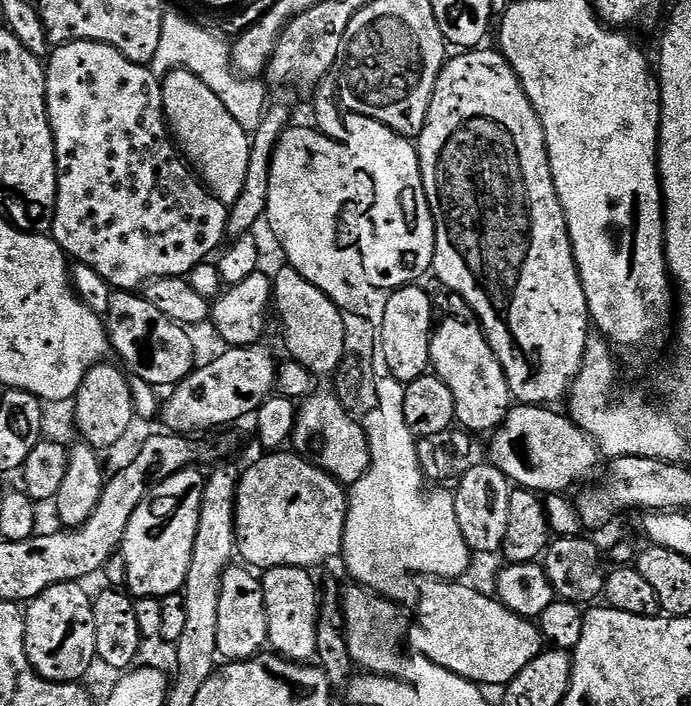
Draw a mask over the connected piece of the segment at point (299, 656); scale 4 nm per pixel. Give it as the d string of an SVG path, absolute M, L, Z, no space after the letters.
M283 564L263 573L264 609L268 619L268 644L279 655L293 662L308 662L317 655L318 624L321 597L316 592L316 580L307 568Z

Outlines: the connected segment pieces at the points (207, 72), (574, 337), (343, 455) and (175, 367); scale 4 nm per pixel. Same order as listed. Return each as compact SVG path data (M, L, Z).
M165 11L162 38L158 41L158 51L154 53L150 67L158 78L167 76L176 68L185 68L202 78L202 82L206 82L206 86L210 86L210 90L222 98L226 110L234 114L234 120L250 134L258 130L270 103L269 85L260 78L245 78L234 67L229 41L219 40L210 29L187 20L180 12Z
M472 64L469 68L452 68L441 71L440 77L436 79L434 86L434 94L430 98L430 110L426 114L426 122L422 126L422 134L418 141L418 156L420 152L420 180L418 176L418 184L422 189L422 200L426 205L426 211L431 219L432 227L436 230L436 249L434 250L434 258L432 259L432 272L436 280L444 288L449 288L470 311L473 312L475 319L478 321L481 328L484 329L484 337L488 340L488 344L492 348L492 353L496 355L496 361L500 363L501 368L504 369L504 377L508 379L508 391L513 401L517 400L517 405L520 406L556 406L556 404L565 399L569 395L573 382L576 376L580 373L580 367L584 364L584 355L586 354L586 346L590 339L590 317L588 315L588 303L586 302L586 294L582 290L582 282L580 275L576 269L576 259L572 250L572 243L568 234L568 227L564 218L564 211L558 202L558 194L554 190L554 180L552 178L552 171L550 170L550 162L548 161L548 147L544 141L544 131L540 126L540 120L536 117L536 112L528 105L528 99L524 97L524 92L519 88L517 81L513 79L507 71L499 72L496 68L487 68L484 64Z
M320 392L307 397L299 405L295 426L295 439L309 444L317 452L319 463L337 480L351 486L366 474L372 461L372 443L368 441L368 430L348 413L348 408L332 392Z
M128 290L113 291L106 313L106 327L111 351L117 352L124 359L123 367L133 377L136 375L148 384L157 384L158 387L167 389L182 383L193 368L197 367L196 348L188 337L189 329L178 321L171 320L143 294L133 294Z

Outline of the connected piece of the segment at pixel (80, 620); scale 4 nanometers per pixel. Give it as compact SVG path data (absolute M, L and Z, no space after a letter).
M80 582L50 586L32 599L24 613L24 641L28 661L32 663L37 674L47 680L53 680L56 684L83 681L88 675L90 666L97 661L93 597L90 594L88 596L84 586Z

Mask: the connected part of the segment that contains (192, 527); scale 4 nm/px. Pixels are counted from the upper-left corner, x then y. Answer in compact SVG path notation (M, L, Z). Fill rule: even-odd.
M196 466L184 468L170 475L160 484L153 485L131 515L129 525L126 526L122 553L126 558L128 574L126 588L133 597L175 596L185 587L191 555L194 552L195 535L198 534L199 511L202 510L206 481L205 473L202 474L199 470L201 469Z

